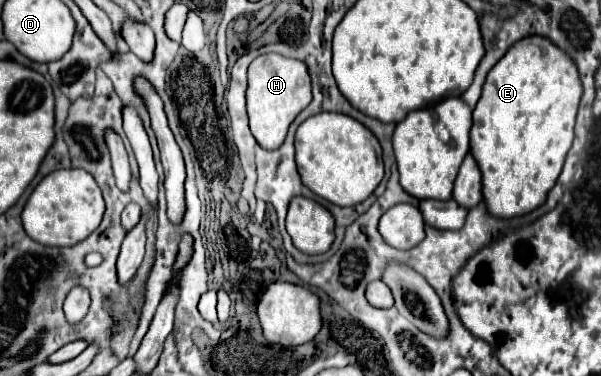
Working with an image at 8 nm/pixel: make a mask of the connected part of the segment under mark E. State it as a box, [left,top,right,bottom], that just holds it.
[471,36,581,218]

